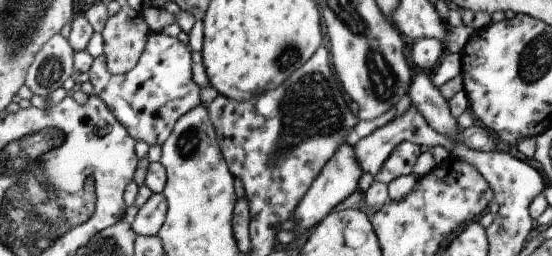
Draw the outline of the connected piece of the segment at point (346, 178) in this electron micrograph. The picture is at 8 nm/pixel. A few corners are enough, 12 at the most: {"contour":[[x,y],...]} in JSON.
{"contour":[[344,141],[296,205],[297,239],[356,191],[363,170]]}

